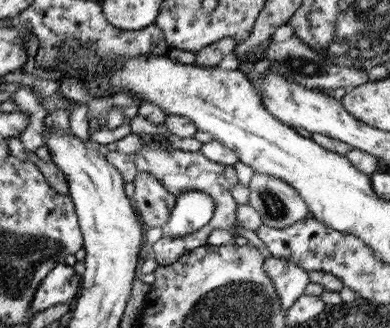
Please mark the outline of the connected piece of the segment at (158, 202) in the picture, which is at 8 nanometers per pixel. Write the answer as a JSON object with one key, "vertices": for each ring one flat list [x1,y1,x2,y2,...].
{"vertices":[[137,172,132,183,134,195,130,198,131,205,143,230,166,224,176,196,170,194,147,172]]}

